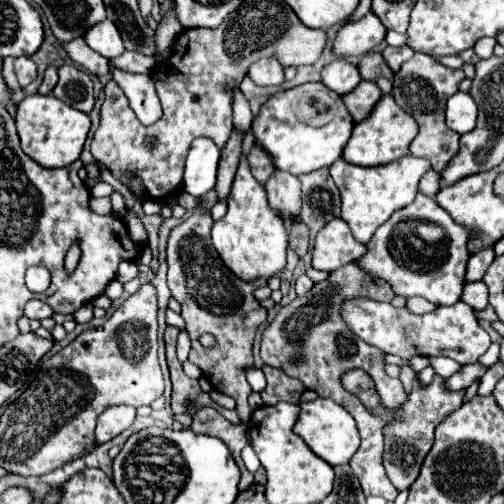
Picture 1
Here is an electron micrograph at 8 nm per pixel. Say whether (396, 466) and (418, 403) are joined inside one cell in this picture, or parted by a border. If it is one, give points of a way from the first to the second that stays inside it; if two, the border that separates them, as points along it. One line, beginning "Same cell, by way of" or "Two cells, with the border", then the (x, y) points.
Same cell, by way of (409, 435)

